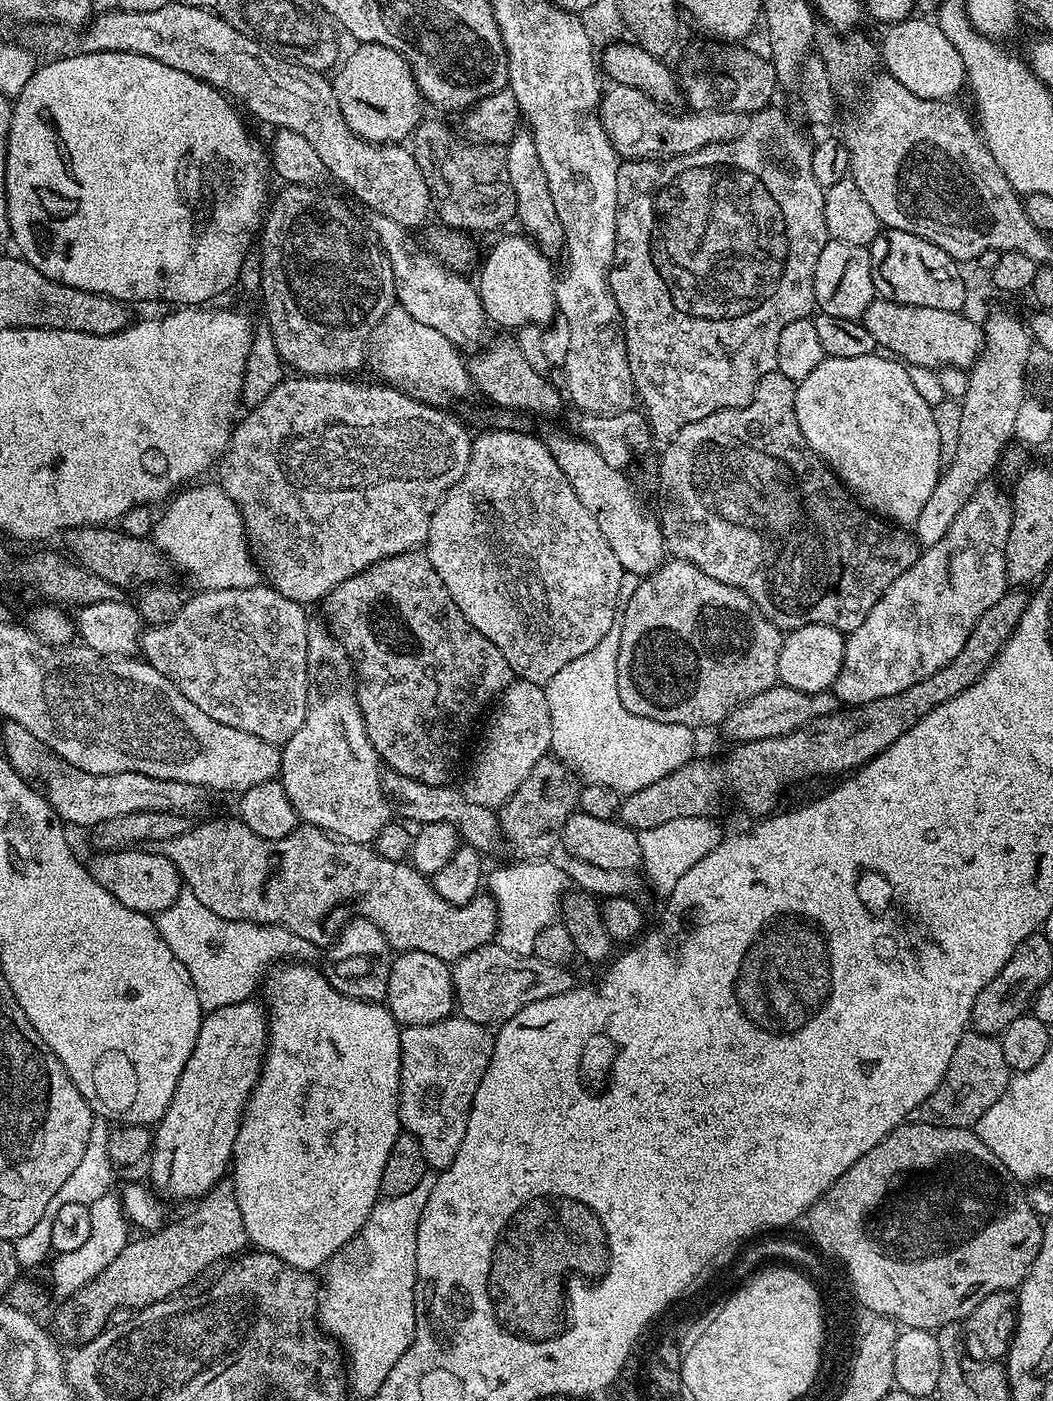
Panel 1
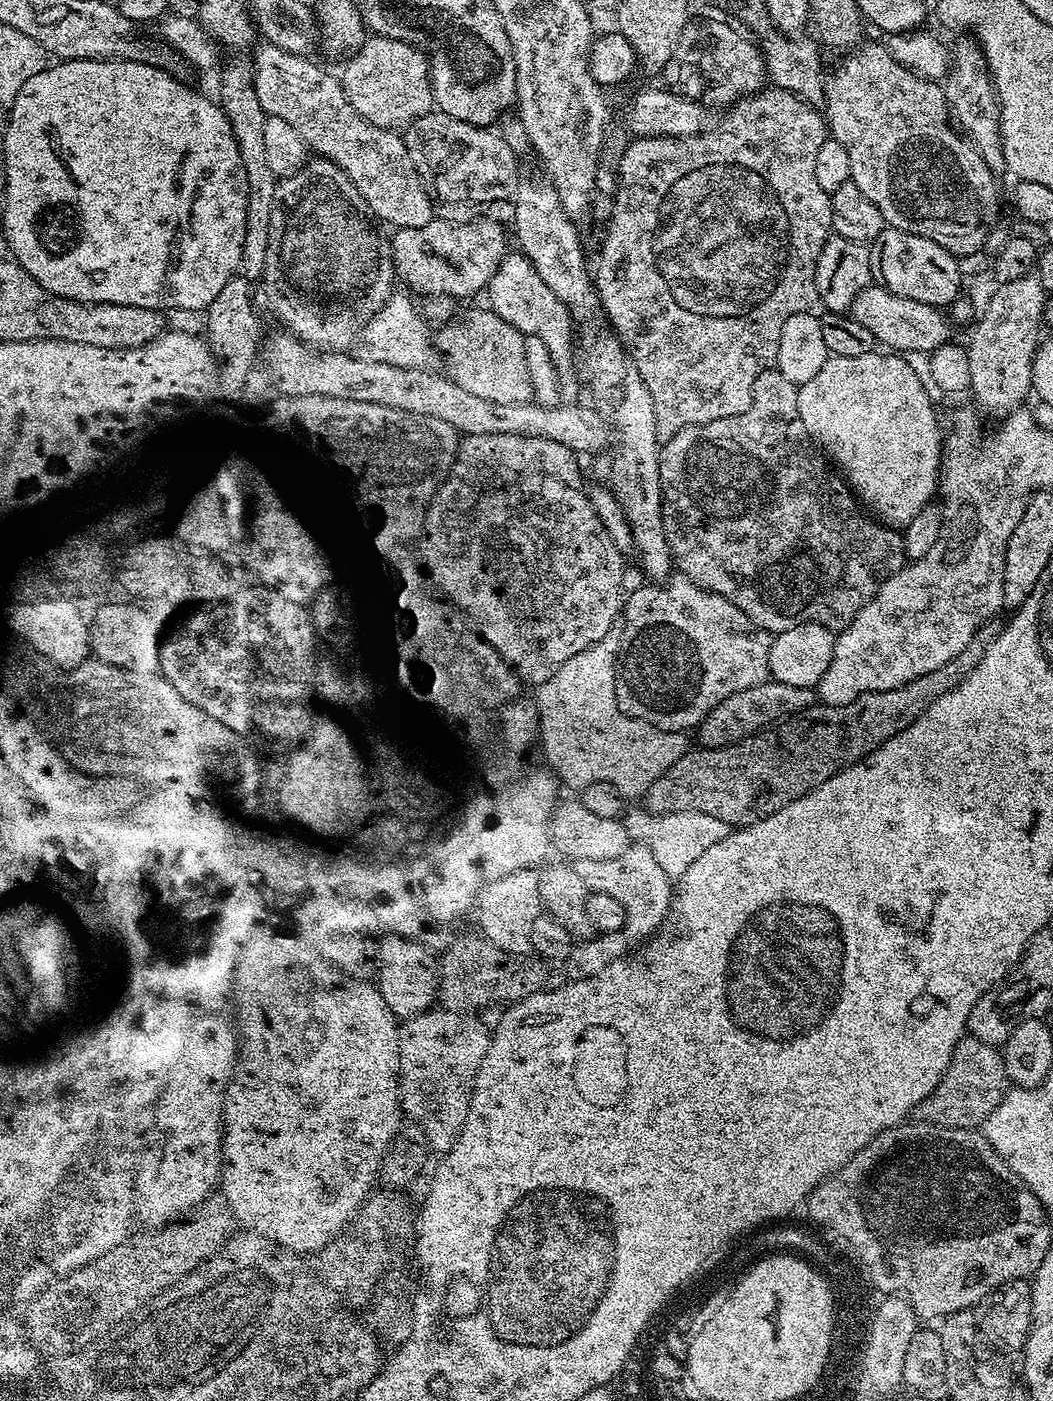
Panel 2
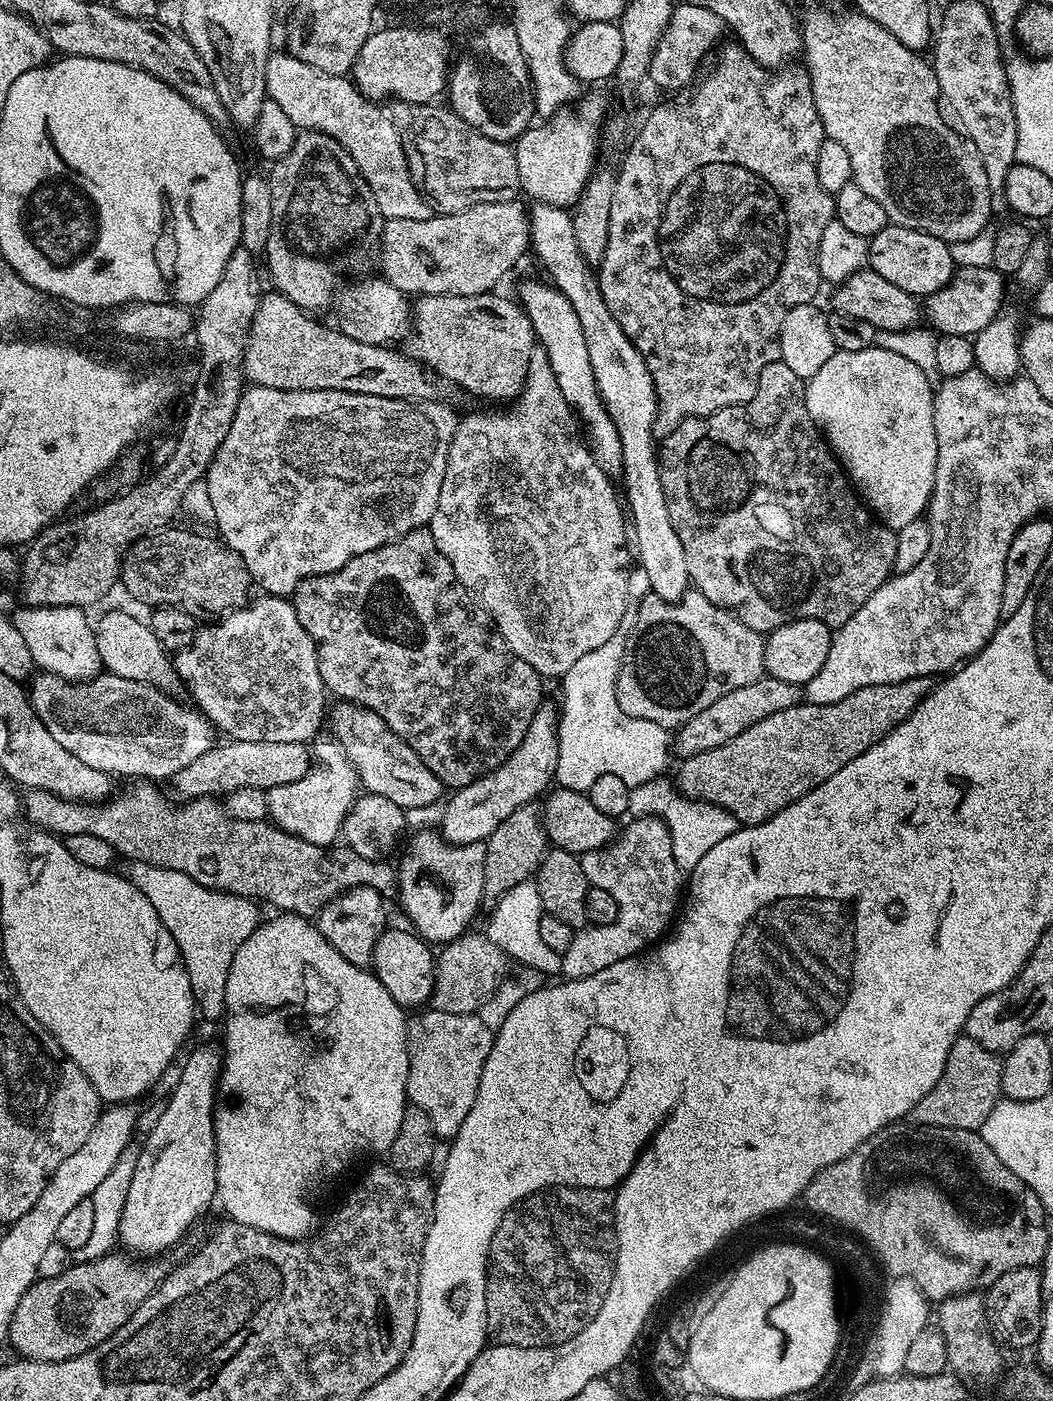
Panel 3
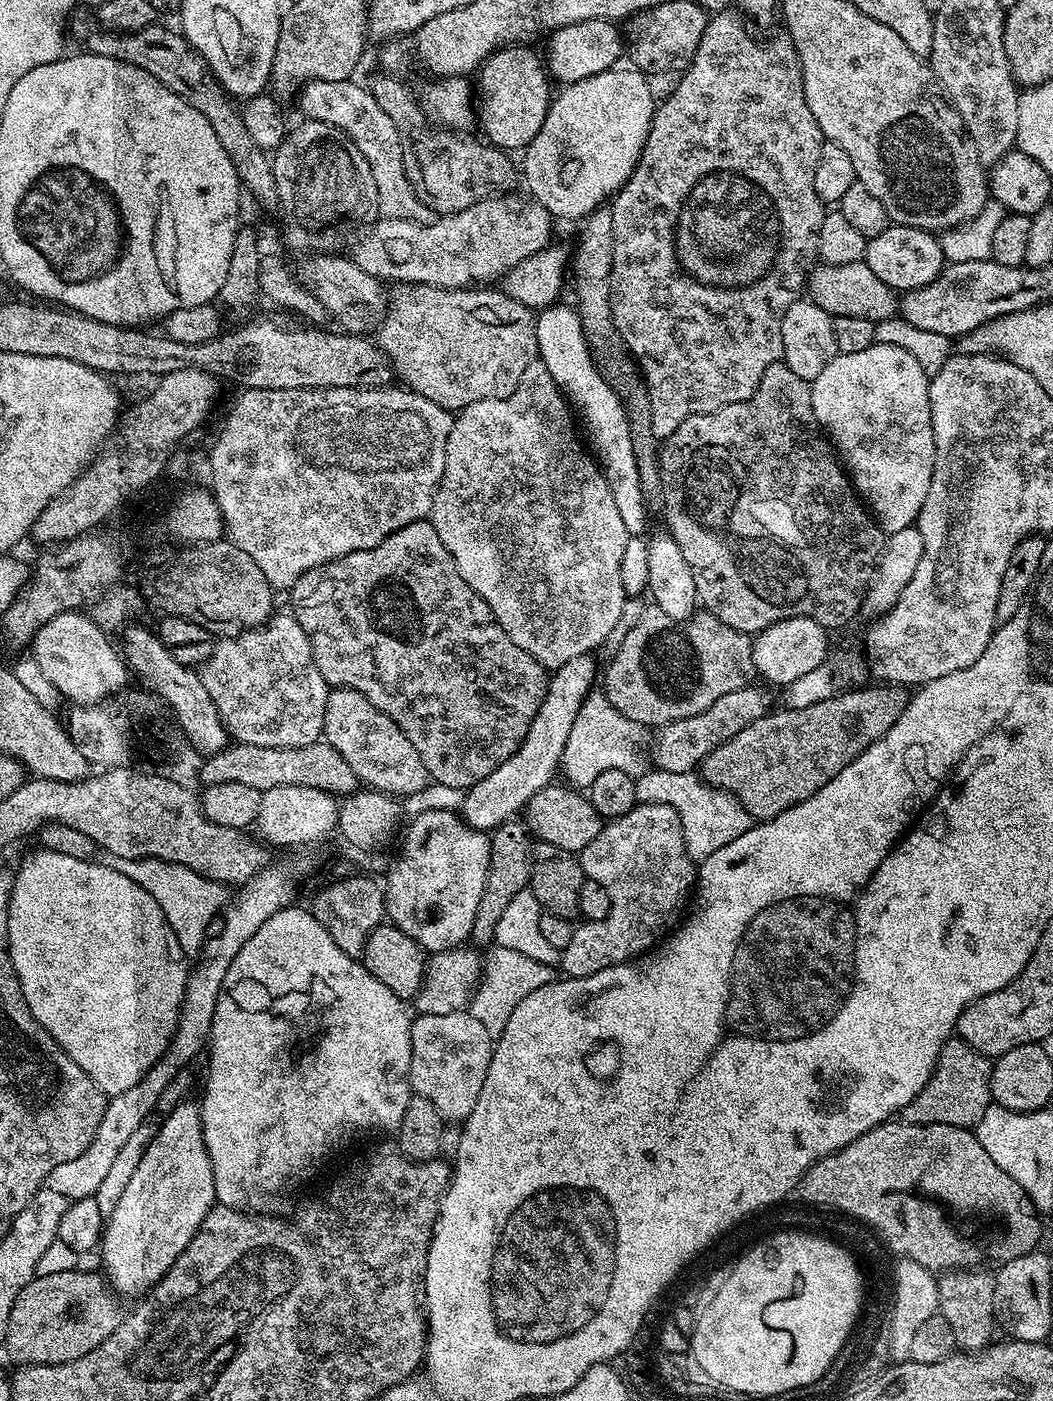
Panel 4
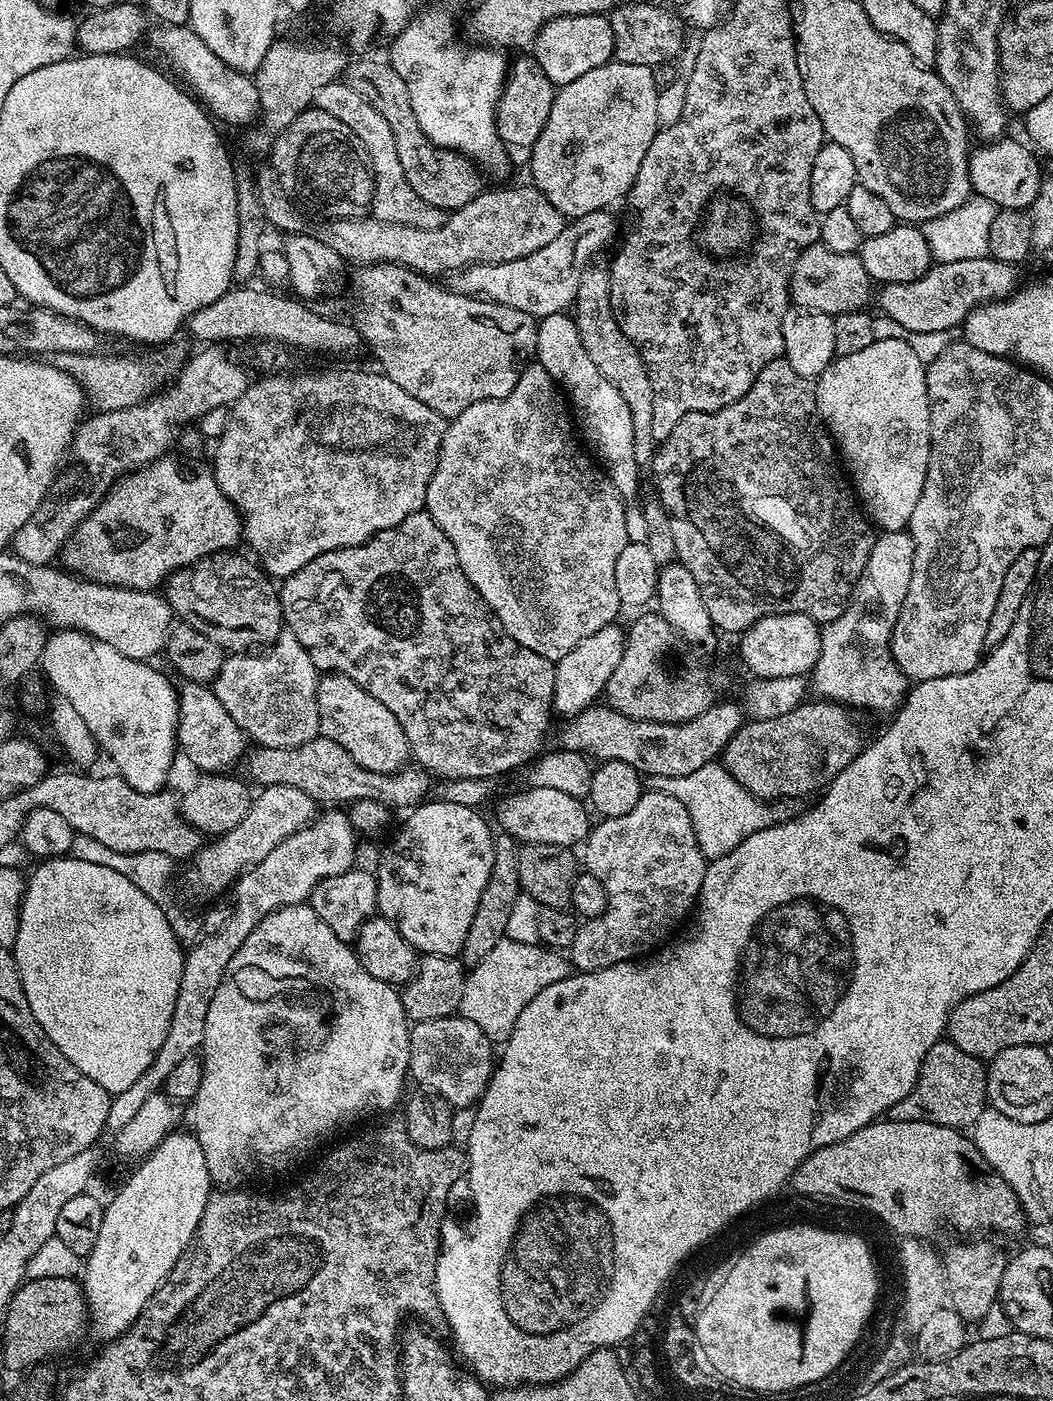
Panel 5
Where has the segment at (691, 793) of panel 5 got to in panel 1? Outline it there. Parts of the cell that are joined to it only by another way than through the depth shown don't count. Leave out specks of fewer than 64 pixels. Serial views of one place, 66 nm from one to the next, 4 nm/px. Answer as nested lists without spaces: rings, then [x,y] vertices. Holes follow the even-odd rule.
[[[691,816],[690,818],[674,818],[670,822],[662,822],[662,826],[654,826],[650,830],[639,833],[640,859],[643,871],[648,871],[652,884],[661,892],[661,897],[667,898],[674,890],[678,878],[694,866],[694,862],[702,862],[714,846],[722,839],[720,828],[711,824],[708,816]]]

